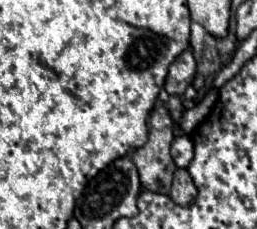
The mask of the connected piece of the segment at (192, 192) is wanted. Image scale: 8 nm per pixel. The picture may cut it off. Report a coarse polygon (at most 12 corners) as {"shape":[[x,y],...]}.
{"shape":[[177,169],[169,197],[191,205],[197,197],[187,169]]}

